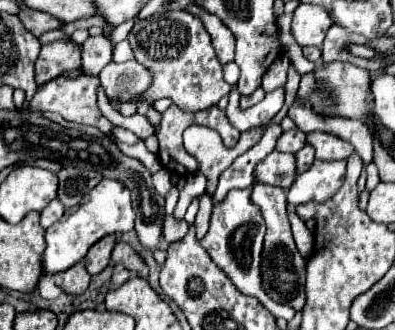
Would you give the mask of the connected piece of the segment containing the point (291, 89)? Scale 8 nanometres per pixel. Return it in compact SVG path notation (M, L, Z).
M290 63L290 67L287 73L287 82L285 84L285 102L282 109L274 116L272 121L268 123L268 127L270 125L274 125L274 123L280 123L284 118L284 115L287 115L287 111L295 100L295 96L299 87L301 75L294 69L292 63Z

